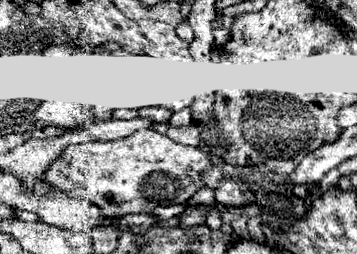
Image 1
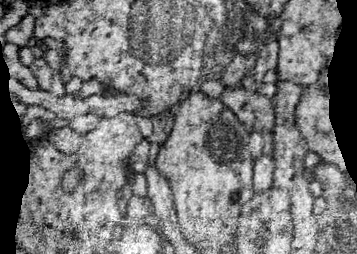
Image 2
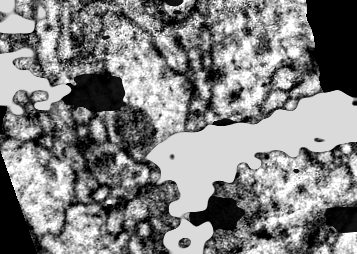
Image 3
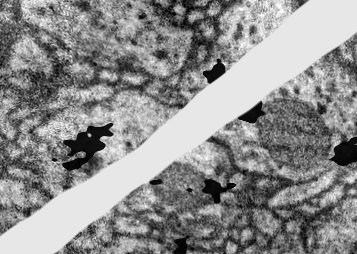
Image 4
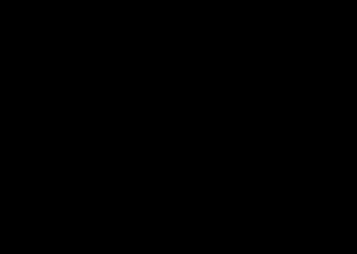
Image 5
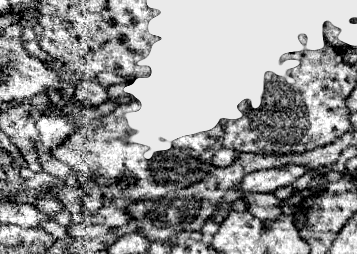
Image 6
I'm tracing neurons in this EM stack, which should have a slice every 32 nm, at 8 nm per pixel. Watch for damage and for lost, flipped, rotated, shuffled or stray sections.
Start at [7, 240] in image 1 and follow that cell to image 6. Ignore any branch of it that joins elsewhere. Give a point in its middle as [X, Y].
[12, 242]

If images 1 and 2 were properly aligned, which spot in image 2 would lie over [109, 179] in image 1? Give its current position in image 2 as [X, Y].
[218, 197]

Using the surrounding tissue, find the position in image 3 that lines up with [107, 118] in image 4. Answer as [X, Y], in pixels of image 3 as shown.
[153, 72]

